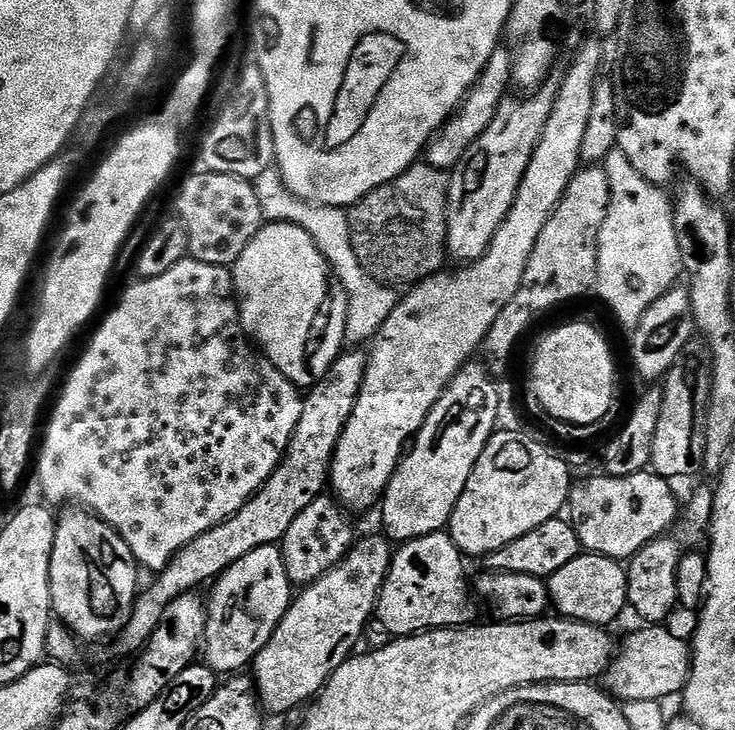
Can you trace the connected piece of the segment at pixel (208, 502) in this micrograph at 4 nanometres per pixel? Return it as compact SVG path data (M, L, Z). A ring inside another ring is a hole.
M185 258L158 277L137 279L135 283L125 290L120 305L93 334L84 357L69 374L68 381L64 384L64 393L52 412L48 433L45 436L43 433L38 459L34 464L34 476L36 472L40 488L44 491L43 499L49 505L79 506L99 520L105 520L126 542L126 546L130 546L137 565L141 569L149 568L152 574L158 574L172 557L178 555L187 544L194 542L194 538L206 534L206 530L226 522L226 518L242 510L246 501L268 481L288 450L294 426L298 426L298 418L302 418L304 402L301 389L289 382L245 336L244 328L240 325L240 310L232 286L232 273L225 265Z

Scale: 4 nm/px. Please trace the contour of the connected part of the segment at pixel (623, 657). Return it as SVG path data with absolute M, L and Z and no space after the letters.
M640 626L637 632L632 632L624 641L619 641L615 649L612 662L608 666L608 671L603 673L603 687L617 701L629 704L630 702L668 702L671 696L679 697L688 684L688 675L692 672L692 650L687 639L675 636L672 632L667 632L664 626Z

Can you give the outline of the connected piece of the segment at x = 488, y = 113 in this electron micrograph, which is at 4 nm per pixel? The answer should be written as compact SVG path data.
M501 46L494 50L494 54L490 54L490 62L486 62L476 85L464 95L464 101L460 107L452 113L447 124L441 126L432 141L428 143L427 164L445 170L455 168L457 162L462 158L462 154L466 154L466 150L470 150L470 146L474 146L474 142L478 142L478 138L484 133L486 126L490 126L490 122L494 122L494 114L498 114L498 106L504 97L509 95L512 87L512 57L507 47Z

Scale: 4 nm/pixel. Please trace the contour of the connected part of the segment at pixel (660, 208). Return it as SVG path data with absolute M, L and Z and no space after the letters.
M618 150L609 154L602 162L602 167L610 178L610 206L606 210L606 222L602 222L600 245L598 246L598 270L595 287L600 288L600 296L608 303L608 308L625 324L628 330L638 326L642 314L662 294L666 294L681 279L682 265L676 227L672 221L673 201L663 193L661 187L646 182L634 166L630 166L630 158Z

